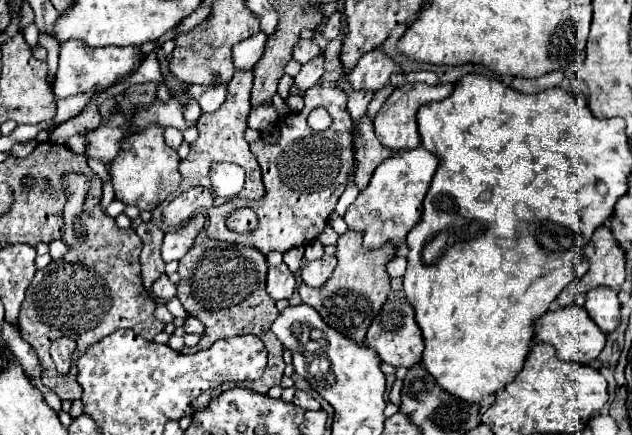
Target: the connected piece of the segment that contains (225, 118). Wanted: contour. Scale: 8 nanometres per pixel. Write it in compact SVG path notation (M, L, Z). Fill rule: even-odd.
M236 70L232 82L228 84L226 102L216 112L210 112L210 114L202 114L200 116L200 120L196 124L198 138L190 144L190 154L182 160L182 168L180 168L186 174L186 180L182 180L178 190L161 204L160 209L168 205L170 200L180 195L181 192L195 186L203 186L213 193L209 169L216 160L219 163L231 162L240 164L246 170L246 184L244 184L242 192L250 192L250 198L264 196L264 184L262 184L262 176L260 176L260 166L258 166L254 154L250 152L248 142L244 140L244 132L248 128L248 114L250 114L252 80L254 80L254 70Z

